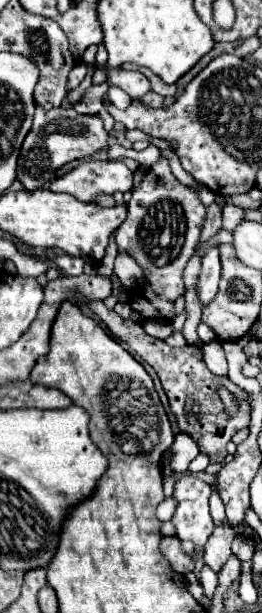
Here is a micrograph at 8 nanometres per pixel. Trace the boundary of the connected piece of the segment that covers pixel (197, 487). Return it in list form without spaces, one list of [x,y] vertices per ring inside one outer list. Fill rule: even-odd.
[[[182,476],[176,480],[174,498],[178,500],[178,508],[172,522],[178,528],[180,540],[192,540],[196,546],[204,546],[210,538],[214,530],[208,512],[210,494],[212,488],[194,476]]]

